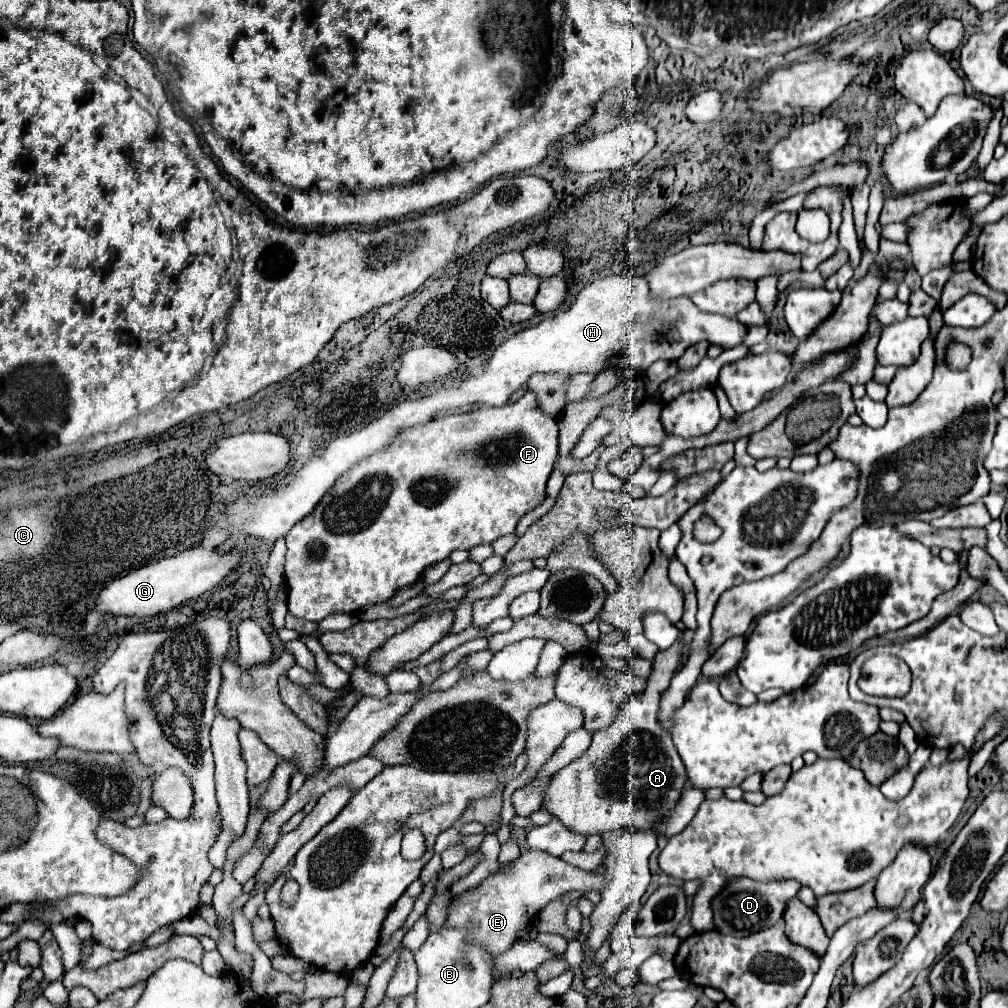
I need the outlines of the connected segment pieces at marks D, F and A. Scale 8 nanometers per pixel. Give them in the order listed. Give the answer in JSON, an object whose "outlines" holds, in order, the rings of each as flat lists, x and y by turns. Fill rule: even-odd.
{"outlines":[[[733,878,711,900,713,926,715,930,731,936,749,936,753,932,759,932,761,928,771,928,781,922,781,912,785,910,785,904,799,892,799,888,801,884,795,880,757,882,751,878]],[[527,392,515,404,505,404,499,408,481,408,481,410,467,412,467,414,435,418,425,424,417,424,417,426,411,426,411,428,399,432,387,448,363,458,357,466,347,470,345,476,341,476,327,490,327,494,317,504,315,520,313,520,313,512,311,512,303,520,299,520,299,524,295,524,291,528,291,532,287,534,285,580,289,584,289,612,297,618,305,618,311,622,321,622,325,616,331,616,331,614,357,614,365,606,387,602,397,590,415,584,421,578,421,574,425,572,425,568,449,558,449,554,453,550,469,550,479,544,491,544,493,540,515,532,519,518,525,516,527,512,535,510,545,500,545,486,547,486,549,474,553,472,555,458,557,458,557,420,553,416,547,416,541,412,535,392]],[[683,642,661,650,653,658,647,686,639,694,629,694,609,728,593,734,591,746,569,766,561,768,547,788,545,810,559,818,577,834,599,834,619,828,657,828,667,820,683,796,687,784,685,764,679,758,671,736,661,728,657,714,661,694,669,688,683,656]]]}

